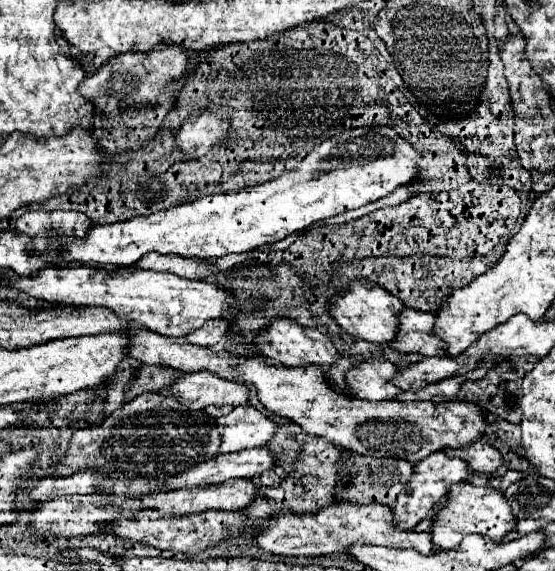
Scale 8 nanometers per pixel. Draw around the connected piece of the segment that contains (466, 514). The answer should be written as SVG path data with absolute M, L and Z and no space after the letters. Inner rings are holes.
M461 482L449 488L447 502L437 510L433 520L433 544L441 550L449 550L459 546L463 536L467 534L481 534L495 542L499 542L507 532L511 532L517 526L515 516L511 514L511 506L507 506L507 498L503 498L503 492L491 488L491 486L473 486L469 482Z

